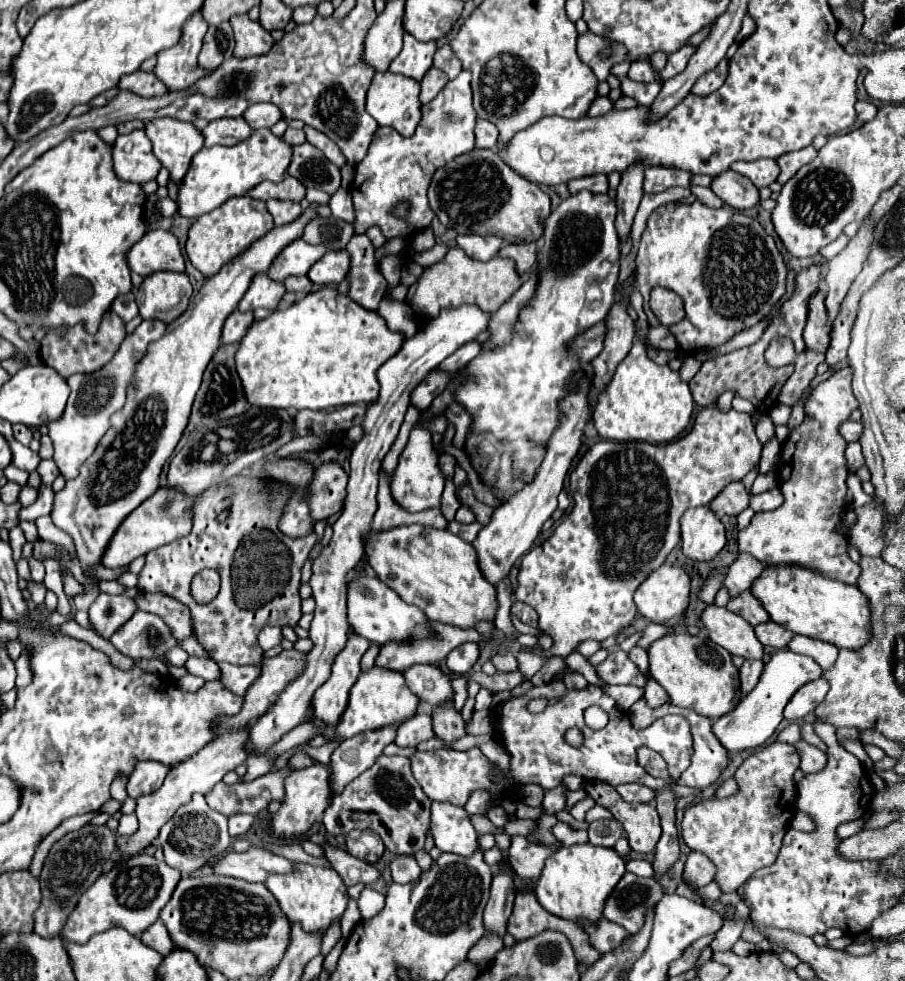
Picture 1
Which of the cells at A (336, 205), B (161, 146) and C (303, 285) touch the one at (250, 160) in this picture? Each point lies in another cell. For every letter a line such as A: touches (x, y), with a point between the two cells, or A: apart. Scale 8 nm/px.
A: apart
B: touches (190, 164)
C: apart

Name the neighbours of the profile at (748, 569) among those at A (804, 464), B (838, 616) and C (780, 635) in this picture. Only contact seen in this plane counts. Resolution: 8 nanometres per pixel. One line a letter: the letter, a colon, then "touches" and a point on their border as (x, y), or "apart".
A: touches (753, 556)
B: touches (755, 577)
C: apart

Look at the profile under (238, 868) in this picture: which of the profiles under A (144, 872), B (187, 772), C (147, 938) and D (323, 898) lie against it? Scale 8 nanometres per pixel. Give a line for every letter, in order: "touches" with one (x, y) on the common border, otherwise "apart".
A: apart
B: apart
C: apart
D: touches (281, 873)

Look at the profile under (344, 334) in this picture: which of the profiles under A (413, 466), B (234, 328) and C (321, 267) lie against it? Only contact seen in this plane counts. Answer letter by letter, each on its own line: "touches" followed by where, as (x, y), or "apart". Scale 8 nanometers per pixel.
A: apart
B: touches (246, 332)
C: touches (325, 285)

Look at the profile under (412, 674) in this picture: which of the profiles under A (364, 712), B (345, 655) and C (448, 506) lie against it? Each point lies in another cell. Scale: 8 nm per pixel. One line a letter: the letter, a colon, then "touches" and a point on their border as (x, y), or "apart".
A: touches (409, 689)
B: apart
C: apart

